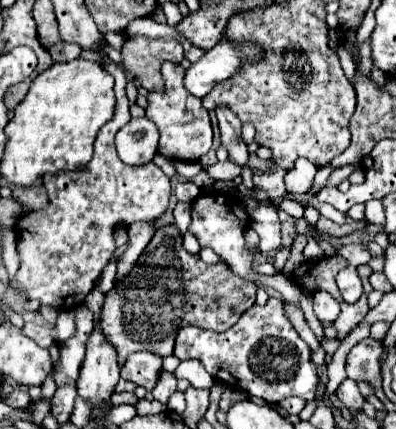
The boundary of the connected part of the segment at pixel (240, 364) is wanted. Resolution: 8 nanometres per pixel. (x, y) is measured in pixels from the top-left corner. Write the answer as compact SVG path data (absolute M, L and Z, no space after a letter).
M269 297L265 305L255 303L225 333L183 327L177 335L173 355L179 361L197 359L215 381L223 381L269 403L279 403L291 395L309 401L315 397L319 385L317 367L311 363L311 349L285 317L283 301L275 297Z

